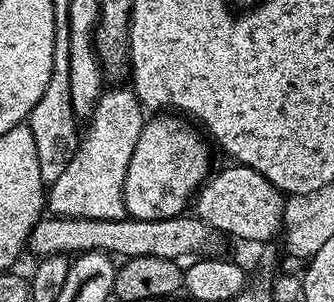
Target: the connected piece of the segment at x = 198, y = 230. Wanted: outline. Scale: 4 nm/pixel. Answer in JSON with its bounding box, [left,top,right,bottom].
[27,214,215,261]

